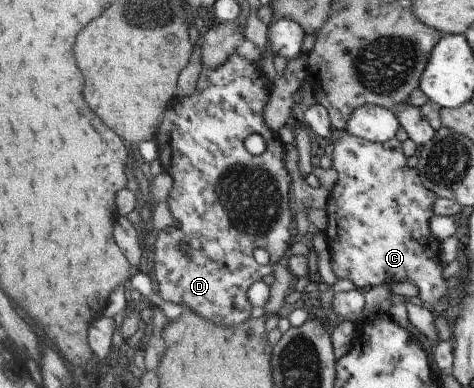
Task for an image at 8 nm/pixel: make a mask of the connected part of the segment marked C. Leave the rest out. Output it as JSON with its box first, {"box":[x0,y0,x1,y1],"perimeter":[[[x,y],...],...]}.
{"box":[325,133,447,307],"perimeter":[[[346,133],[334,141],[332,166],[338,178],[327,204],[329,219],[325,230],[336,278],[349,279],[365,291],[410,281],[418,285],[420,294],[417,301],[429,307],[436,304],[440,296],[447,296],[445,264],[440,261],[440,241],[430,230],[430,218],[434,216],[434,204],[439,196],[423,183],[416,167],[408,166],[402,142],[395,137],[386,142],[369,141]]]}

